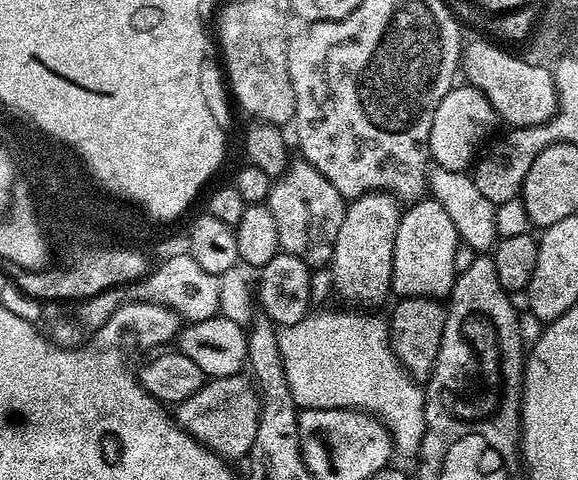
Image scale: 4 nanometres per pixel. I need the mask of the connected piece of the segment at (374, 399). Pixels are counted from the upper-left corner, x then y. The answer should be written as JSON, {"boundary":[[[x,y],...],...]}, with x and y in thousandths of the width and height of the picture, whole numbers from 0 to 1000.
{"boundary":[[[564,642],[559,650],[548,650],[548,646],[538,648],[524,667],[512,671],[505,679],[498,679],[490,685],[488,704],[493,715],[505,713],[517,717],[516,744],[507,750],[502,738],[490,740],[488,760],[495,773],[495,785],[498,788],[498,804],[505,813],[505,829],[517,852],[528,850],[607,850],[619,852],[625,858],[638,860],[642,867],[654,869],[675,900],[675,910],[680,917],[680,940],[689,950],[716,950],[723,942],[723,931],[730,925],[730,915],[739,915],[740,902],[737,896],[735,879],[735,838],[737,821],[732,802],[725,794],[718,792],[701,767],[696,765],[696,756],[685,746],[682,731],[675,727],[675,677],[666,665],[661,667],[654,658],[645,658],[645,648],[640,646],[606,646],[612,650],[576,650],[574,644]]]}

